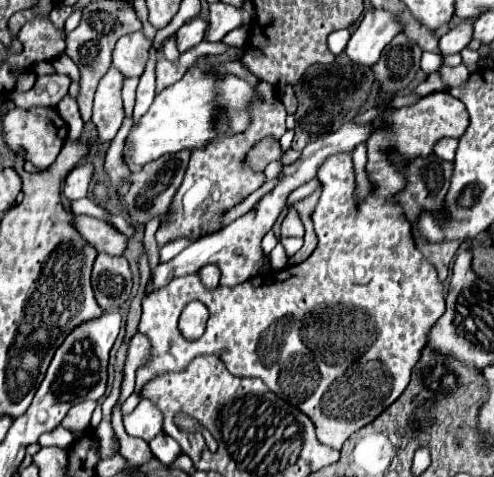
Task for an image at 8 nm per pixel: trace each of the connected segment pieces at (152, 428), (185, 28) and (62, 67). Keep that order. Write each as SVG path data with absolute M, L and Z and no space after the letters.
M142 399L132 415L123 416L123 424L129 435L150 441L162 432L163 415L150 400Z
M200 17L196 19L190 19L188 23L184 23L180 29L178 29L178 35L176 35L176 43L178 43L178 51L184 53L188 51L190 47L196 47L202 39L204 39L204 29L206 29L206 21L202 21Z
M63 53L59 55L52 61L53 67L57 73L62 73L68 75L72 80L79 82L80 71L77 65L72 62L72 60Z

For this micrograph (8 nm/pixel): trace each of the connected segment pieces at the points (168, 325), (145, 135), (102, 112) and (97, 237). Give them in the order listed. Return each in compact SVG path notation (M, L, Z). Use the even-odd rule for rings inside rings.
M448 91L430 93L416 105L396 109L386 117L384 127L374 131L368 139L366 173L374 191L360 207L352 197L354 171L352 157L348 153L328 157L318 169L318 179L324 187L312 215L318 247L306 261L290 265L282 271L260 273L236 287L206 289L202 287L198 275L186 275L170 281L158 291L152 291L142 303L142 317L138 325L138 331L150 337L152 361L136 373L136 395L142 397L142 387L154 377L172 371L184 371L186 365L190 365L190 361L198 355L218 355L232 375L260 377L272 393L286 399L314 421L318 439L324 445L340 449L354 431L374 421L402 395L426 345L430 327L444 313L444 287L438 281L434 267L424 261L416 249L404 209L392 199L392 195L404 187L402 173L386 159L384 153L388 149L396 149L406 157L430 155L438 139L460 137L466 127L468 113L464 103L452 97ZM192 299L200 299L210 309L208 327L196 341L184 339L178 329L178 317Z
M190 67L190 71L186 71L186 75L178 83L166 87L154 97L148 113L142 115L138 123L132 123L132 129L124 141L124 165L146 165L170 151L204 147L216 135L212 121L216 111L228 113L230 133L244 131L250 121L246 111L250 101L254 101L254 89L244 79L234 75L222 75L220 79L220 75L216 73L202 73L198 71L198 67Z
M110 67L110 71L100 79L100 85L94 95L94 111L92 121L98 131L98 143L110 143L116 131L122 125L124 109L122 109L122 75L118 69Z
M70 213L74 219L74 227L76 231L80 231L80 235L98 251L104 251L108 255L122 255L126 249L126 239L116 233L106 221L94 219L90 215L76 215Z

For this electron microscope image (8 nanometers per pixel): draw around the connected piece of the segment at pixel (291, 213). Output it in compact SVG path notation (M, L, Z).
M288 209L288 215L282 221L282 237L304 237L304 225L296 209Z

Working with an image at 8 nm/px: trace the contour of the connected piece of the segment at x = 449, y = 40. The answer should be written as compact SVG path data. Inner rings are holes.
M462 21L454 29L450 29L446 35L440 37L440 53L452 55L460 53L472 39L472 21Z

